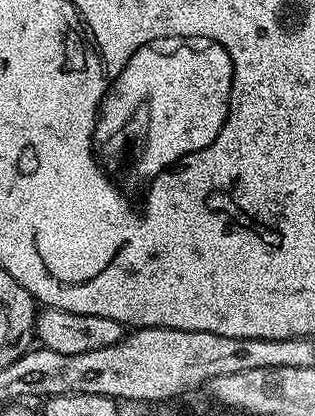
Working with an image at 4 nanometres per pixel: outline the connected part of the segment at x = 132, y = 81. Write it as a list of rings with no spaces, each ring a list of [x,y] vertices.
[[[214,42],[207,45],[188,45],[192,47],[180,47],[177,51],[156,51],[155,46],[149,45],[143,47],[142,50],[136,51],[134,57],[130,57],[130,61],[126,61],[126,65],[120,68],[120,76],[112,80],[111,87],[104,95],[104,101],[100,105],[96,127],[100,132],[117,135],[161,135],[166,137],[168,147],[176,147],[178,153],[186,153],[193,155],[202,149],[206,149],[218,137],[218,133],[222,129],[222,125],[228,116],[228,106],[230,105],[230,93],[232,92],[232,78],[234,77],[234,69],[230,61],[230,53],[226,53],[226,49],[222,49]]]

